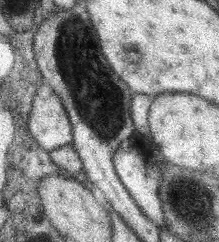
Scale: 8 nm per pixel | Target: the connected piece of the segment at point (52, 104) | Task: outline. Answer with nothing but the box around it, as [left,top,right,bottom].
[29,82,74,152]

